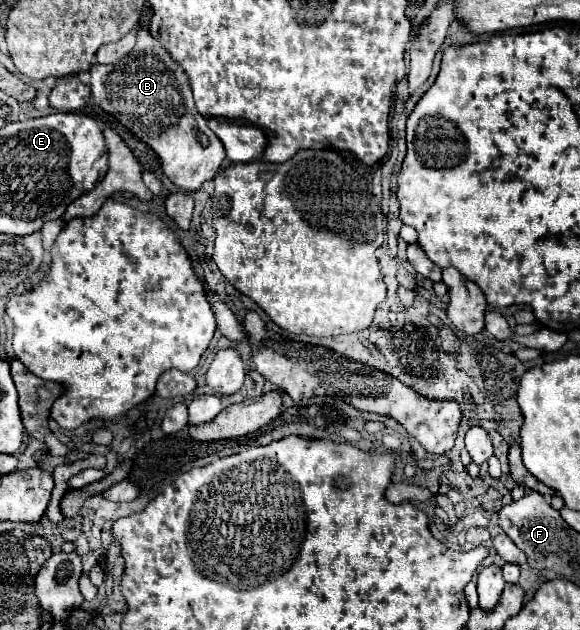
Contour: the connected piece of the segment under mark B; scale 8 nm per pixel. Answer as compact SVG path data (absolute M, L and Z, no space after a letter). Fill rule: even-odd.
M139 27L133 51L113 65L93 65L91 93L95 103L111 113L121 125L135 131L159 157L163 173L183 191L197 191L205 181L213 179L225 161L225 149L219 137L211 133L207 119L197 113L189 77L179 63L163 49L163 45Z

